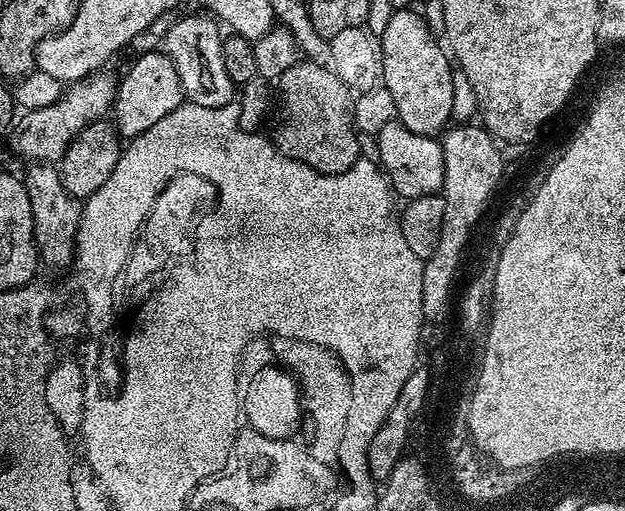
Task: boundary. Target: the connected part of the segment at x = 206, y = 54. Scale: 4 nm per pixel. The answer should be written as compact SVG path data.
M181 16L163 34L162 49L174 63L174 71L178 71L178 79L184 88L185 98L191 104L213 109L233 104L234 86L230 75L226 75L226 66L222 64L224 37L222 32L220 33L221 26L211 16L204 16L206 17Z

